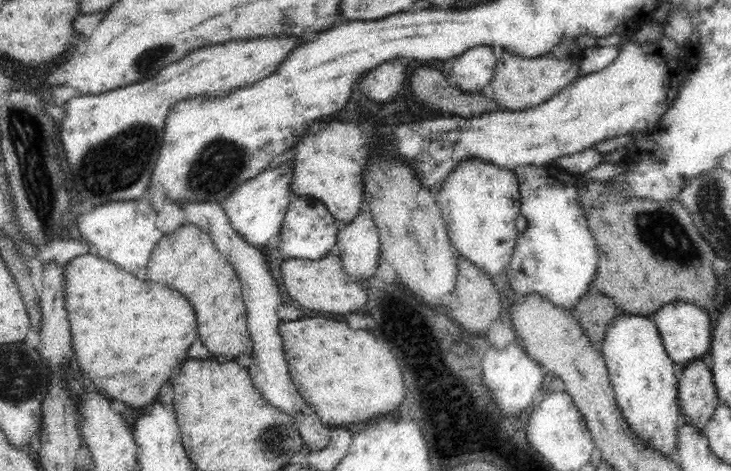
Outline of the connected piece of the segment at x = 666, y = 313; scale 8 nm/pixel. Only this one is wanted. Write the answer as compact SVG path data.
M680 300L680 302L670 302L662 306L652 317L662 338L666 355L674 364L685 366L694 360L702 359L709 353L712 344L712 330L706 308Z

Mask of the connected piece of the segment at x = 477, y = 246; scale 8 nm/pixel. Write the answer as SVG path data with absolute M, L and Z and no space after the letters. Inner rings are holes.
M466 158L448 174L440 190L435 200L442 210L453 251L491 278L506 272L519 236L515 220L521 215L520 189L514 172Z

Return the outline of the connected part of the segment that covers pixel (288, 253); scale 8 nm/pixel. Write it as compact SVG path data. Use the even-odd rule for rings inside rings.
M295 196L285 215L285 222L275 246L282 252L284 258L320 260L330 252L330 248L336 245L336 234L340 230L340 225L318 198Z

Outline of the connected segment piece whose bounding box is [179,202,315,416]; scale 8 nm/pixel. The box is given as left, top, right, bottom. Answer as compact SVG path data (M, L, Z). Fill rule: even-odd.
M182 202L179 204L185 212L185 223L200 227L208 231L214 245L224 254L231 265L236 269L240 283L242 284L242 296L246 303L247 329L249 330L253 350L251 354L252 365L248 367L254 386L260 390L260 394L272 403L272 406L280 409L282 413L295 416L296 413L307 415L315 414L312 407L302 398L296 389L292 377L289 375L289 366L285 358L283 340L279 333L279 323L281 320L276 315L276 311L282 302L282 294L272 280L272 274L260 254L260 250L252 247L240 233L231 226L228 216L216 202Z

